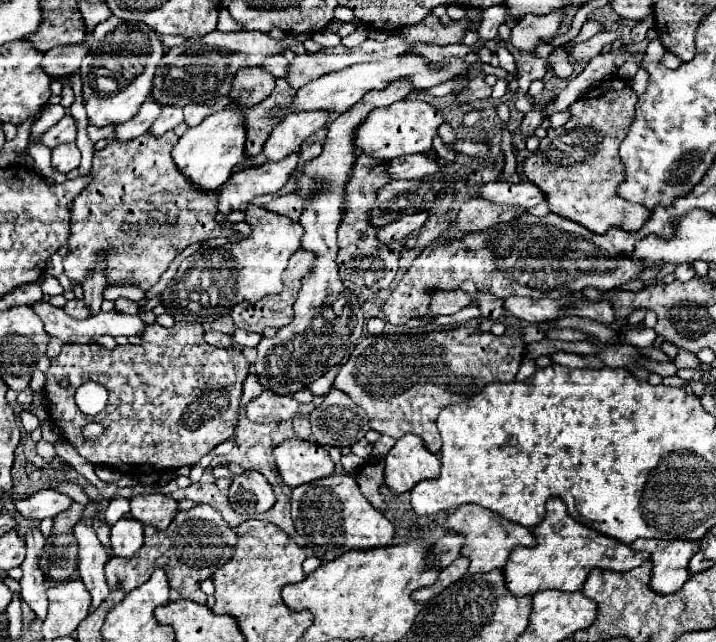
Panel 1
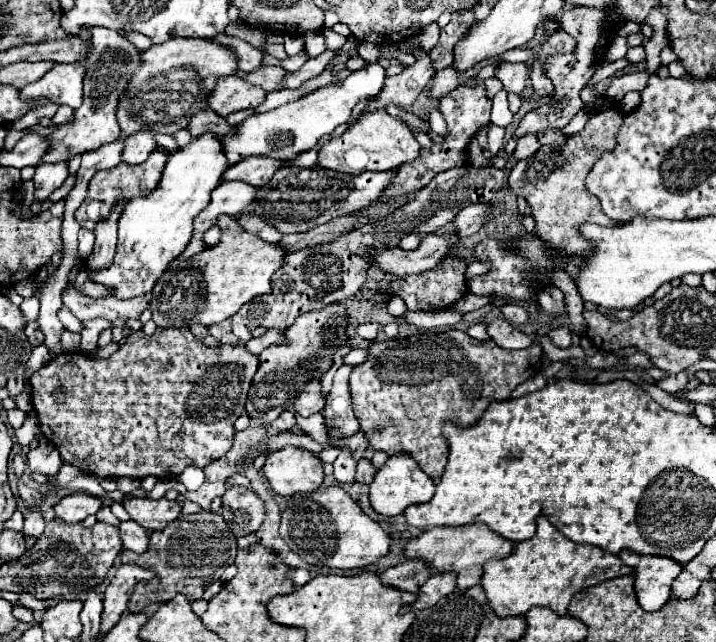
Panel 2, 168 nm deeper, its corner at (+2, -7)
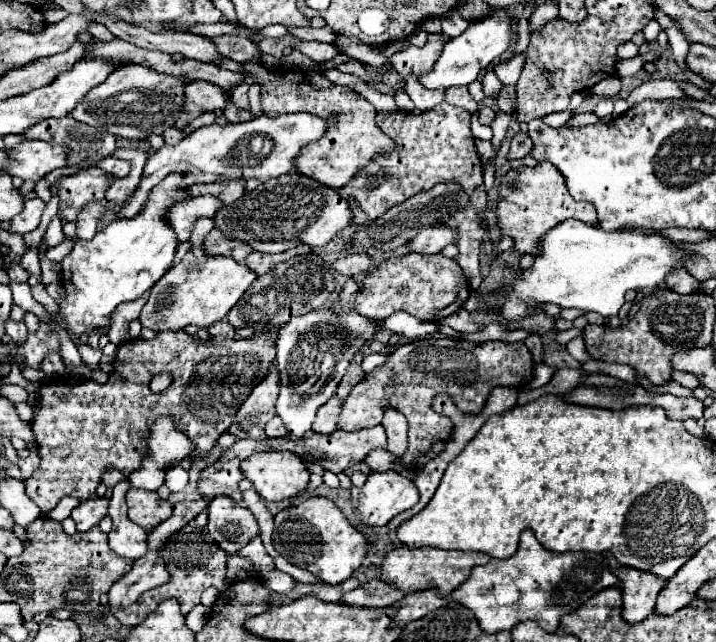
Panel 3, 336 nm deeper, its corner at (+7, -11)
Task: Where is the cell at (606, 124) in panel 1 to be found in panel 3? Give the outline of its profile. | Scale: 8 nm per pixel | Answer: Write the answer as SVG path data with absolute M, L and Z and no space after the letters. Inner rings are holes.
M539 161L535 167L521 167L505 173L499 185L497 221L501 233L513 237L515 249L521 255L537 255L537 243L541 241L541 235L545 235L545 231L551 231L553 227L557 227L557 223L571 217L589 225L597 225L595 207L585 201L575 201L565 187L565 177L555 167L551 167L549 161Z

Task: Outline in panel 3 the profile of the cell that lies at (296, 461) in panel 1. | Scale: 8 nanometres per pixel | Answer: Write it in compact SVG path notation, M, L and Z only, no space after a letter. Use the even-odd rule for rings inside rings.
M289 451L255 453L241 463L241 469L265 501L283 501L299 495L307 489L311 475L305 461Z

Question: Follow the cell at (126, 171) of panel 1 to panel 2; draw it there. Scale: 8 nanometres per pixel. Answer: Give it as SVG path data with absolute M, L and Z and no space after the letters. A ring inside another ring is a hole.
M156 149L156 151L150 153L148 161L142 163L142 165L130 167L130 165L120 163L120 165L116 165L114 169L98 171L98 173L90 179L86 201L84 201L84 203L78 207L78 211L76 211L76 221L80 223L80 227L94 231L96 223L108 215L108 211L112 209L112 205L118 201L118 197L132 199L134 195L148 195L148 191L154 191L154 187L158 185L158 179L162 177L166 159L168 159L168 153L166 153L164 149Z

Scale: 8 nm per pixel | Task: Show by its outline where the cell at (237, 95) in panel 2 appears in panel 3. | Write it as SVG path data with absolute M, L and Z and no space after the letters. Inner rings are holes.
M193 81L185 87L185 105L183 105L181 117L177 119L175 127L185 127L195 117L199 117L207 111L223 109L227 103L229 103L229 95L215 83Z

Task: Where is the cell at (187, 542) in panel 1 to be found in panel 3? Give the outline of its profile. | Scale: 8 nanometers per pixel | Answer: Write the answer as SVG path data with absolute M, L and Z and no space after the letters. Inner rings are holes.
M187 525L185 529L177 531L161 549L159 549L159 555L163 557L165 561L165 567L171 575L169 583L167 585L161 585L161 587L155 587L147 593L143 593L137 603L133 603L131 607L127 609L121 609L121 611L111 611L123 625L139 625L149 613L153 613L157 609L157 605L161 601L165 601L167 597L175 597L181 605L181 613L187 615L201 599L201 593L207 589L207 587L217 587L217 589L225 589L223 583L225 583L225 571L227 571L227 559L231 557L227 551L221 551L221 547L217 547L217 543L213 543L213 539L207 537L207 533L203 531L197 531L193 529L191 525Z

